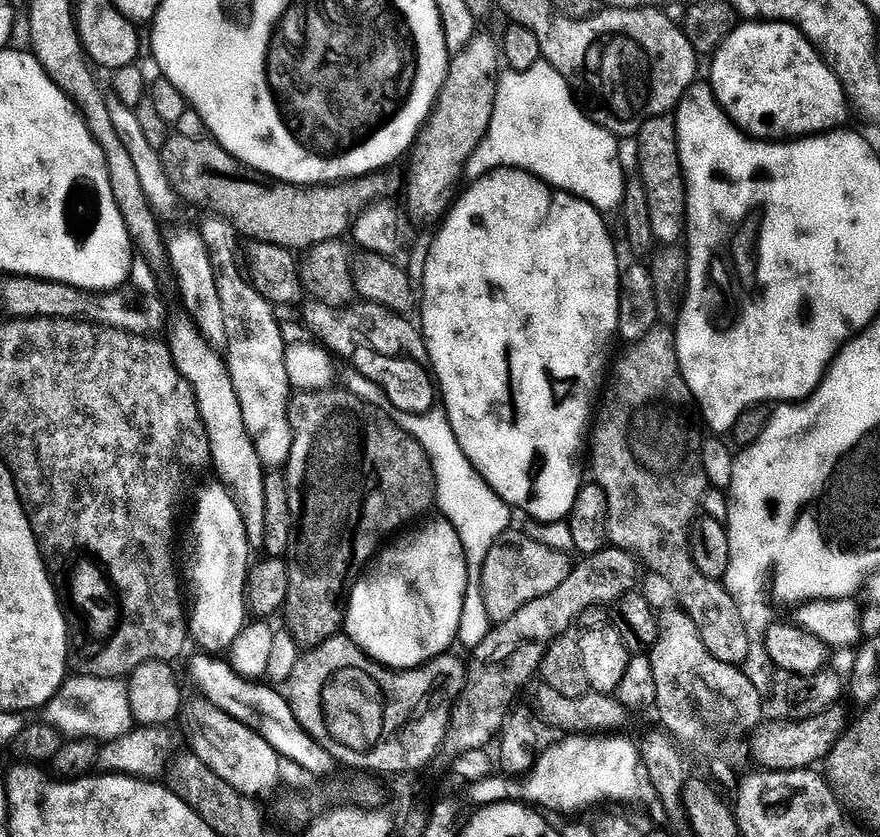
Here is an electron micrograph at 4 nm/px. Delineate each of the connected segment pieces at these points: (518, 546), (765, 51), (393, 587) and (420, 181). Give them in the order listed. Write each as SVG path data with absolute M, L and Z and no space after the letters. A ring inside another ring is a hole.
M515 530L505 532L490 554L486 554L486 562L480 567L480 585L489 621L498 625L514 618L528 603L558 589L569 571L570 563L562 553Z
M779 22L741 23L732 31L730 38L726 38L726 42L717 50L716 55L711 57L710 64L712 64L710 83L716 95L717 102L723 106L724 112L736 123L736 127L739 128L741 132L746 132L749 136L757 140L788 142L793 138L807 138L826 132L835 132L843 129L845 125L847 125L844 124L848 120L848 107L850 108L847 90L842 86L842 82L834 74L834 70L830 67L828 61L821 56L816 46L811 44L792 24L781 24Z
M436 518L433 524L403 536L393 539L357 580L348 597L346 613L346 635L373 660L393 670L419 668L436 656L445 655L451 649L448 647L457 643L468 585L468 563L462 542L458 538L458 530L454 530L449 520Z
M477 34L466 46L466 50L451 57L448 76L444 79L436 106L417 134L414 151L411 153L412 177L408 180L409 209L407 208L409 213L417 212L420 216L441 215L456 178L465 173L469 157L488 129L490 118L494 114L496 86L501 75L502 48L497 37L495 40L492 36Z

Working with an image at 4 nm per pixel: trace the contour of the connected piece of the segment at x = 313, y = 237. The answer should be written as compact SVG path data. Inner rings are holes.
M169 135L166 146L158 149L158 156L161 166L164 167L163 175L170 178L172 189L181 201L205 204L208 210L231 221L241 237L249 241L282 246L289 250L307 250L322 242L341 239L345 235L343 232L347 233L351 229L357 213L377 203L383 197L380 195L388 188L380 174L365 176L355 182L337 182L327 186L287 184L284 180L274 180L271 176L248 167L241 160L234 159L221 144L211 138L199 140L196 136Z

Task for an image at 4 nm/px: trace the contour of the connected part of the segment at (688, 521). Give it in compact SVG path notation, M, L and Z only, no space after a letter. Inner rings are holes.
M657 326L642 342L627 345L623 350L625 352L617 360L615 357L611 365L610 379L603 389L602 403L590 432L591 479L605 491L609 502L607 543L634 554L644 566L646 564L666 583L672 584L673 590L689 604L686 608L688 616L698 628L702 642L718 662L744 666L754 640L748 635L742 614L727 588L721 581L706 578L698 570L694 559L694 536L688 533L691 528L693 531L701 515L700 503L710 492L710 485L700 457L702 435L696 429L698 405L680 369L675 331Z

